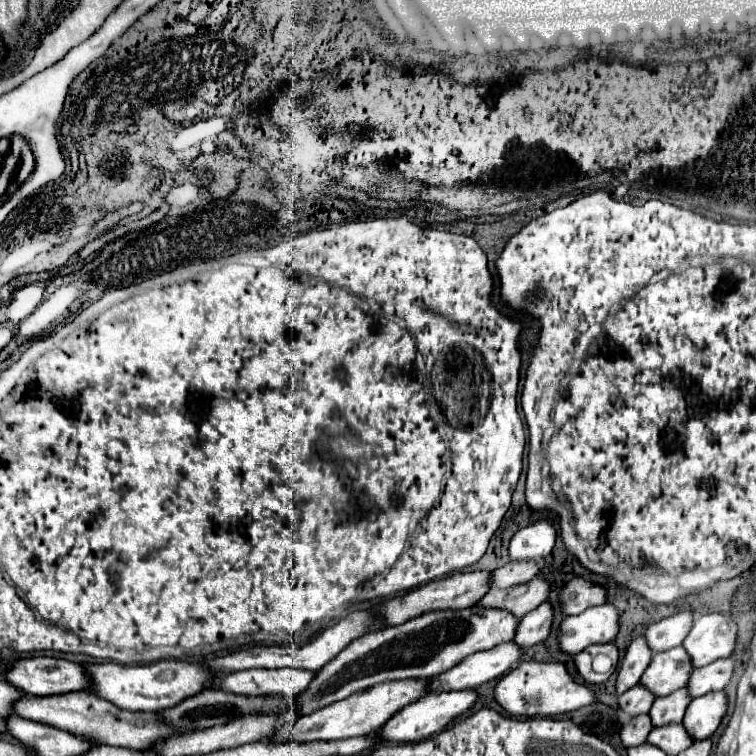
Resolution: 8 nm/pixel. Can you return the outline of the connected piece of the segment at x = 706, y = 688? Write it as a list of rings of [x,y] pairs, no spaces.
[[[724,658],[724,660],[716,660],[704,668],[696,668],[690,676],[688,682],[688,690],[692,694],[692,698],[696,696],[704,696],[708,692],[716,692],[716,690],[724,690],[734,674],[736,668],[736,658]]]

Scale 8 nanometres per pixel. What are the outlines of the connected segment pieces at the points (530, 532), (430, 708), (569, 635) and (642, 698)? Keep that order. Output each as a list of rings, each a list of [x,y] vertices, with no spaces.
[[[540,518],[524,528],[520,528],[510,540],[512,560],[542,560],[546,558],[556,542],[556,528],[548,518]]]
[[[456,690],[456,692],[430,692],[424,698],[420,698],[414,704],[408,704],[402,708],[396,716],[392,716],[378,732],[384,742],[396,742],[396,740],[424,740],[432,734],[440,734],[454,718],[462,716],[476,704],[478,692],[476,690]]]
[[[612,604],[588,608],[578,616],[568,616],[560,626],[560,646],[568,654],[578,654],[590,644],[612,642],[620,632],[620,612]]]
[[[642,684],[626,690],[624,694],[620,694],[618,702],[620,702],[620,710],[628,712],[630,716],[638,716],[638,714],[648,714],[648,710],[652,708],[652,702],[656,700],[654,694],[650,694],[650,690]]]

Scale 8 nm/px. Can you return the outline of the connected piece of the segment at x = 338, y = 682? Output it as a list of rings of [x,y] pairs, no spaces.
[[[468,606],[456,612],[434,610],[422,614],[400,626],[390,626],[352,642],[332,662],[328,662],[312,680],[312,686],[308,686],[308,690],[292,702],[300,706],[302,714],[312,714],[314,710],[320,710],[336,700],[344,700],[354,692],[380,682],[438,676],[474,652],[490,650],[502,642],[510,642],[516,634],[518,622],[520,620],[512,612],[480,606]]]

